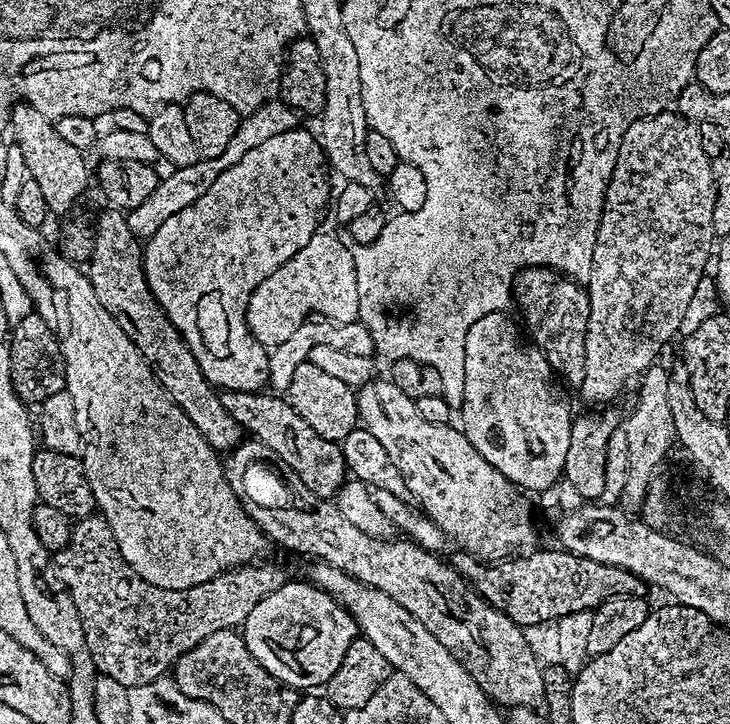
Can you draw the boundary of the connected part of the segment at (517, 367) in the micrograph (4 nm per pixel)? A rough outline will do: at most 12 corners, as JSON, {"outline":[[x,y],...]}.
{"outline":[[491,312],[466,334],[459,423],[511,484],[563,477],[574,411]]}

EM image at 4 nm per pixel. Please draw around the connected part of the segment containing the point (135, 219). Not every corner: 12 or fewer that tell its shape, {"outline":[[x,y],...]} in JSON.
{"outline":[[275,99],[241,119],[218,158],[173,167],[150,198],[127,209],[130,230],[153,236],[246,150],[297,127]]}

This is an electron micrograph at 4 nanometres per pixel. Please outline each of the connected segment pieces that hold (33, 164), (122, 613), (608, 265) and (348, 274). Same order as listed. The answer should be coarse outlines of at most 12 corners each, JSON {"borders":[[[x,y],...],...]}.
{"borders":[[[12,106],[11,139],[53,217],[90,184],[90,164],[53,117]],[[99,514],[55,553],[97,673],[161,679],[286,582],[141,578]],[[672,110],[618,146],[586,281],[588,406],[639,381],[714,256]],[[317,230],[254,290],[263,348],[360,319],[352,249]]]}

